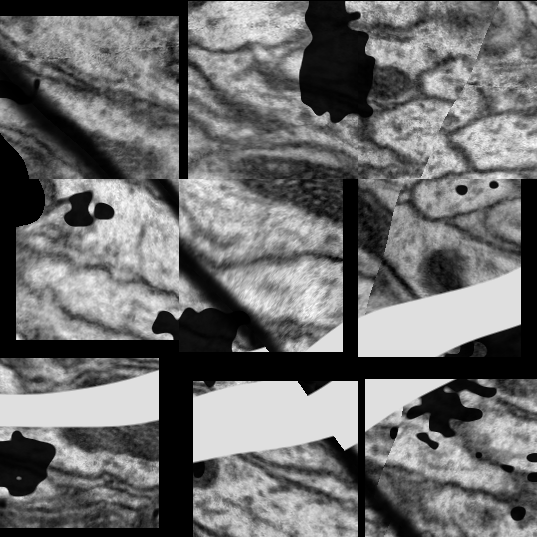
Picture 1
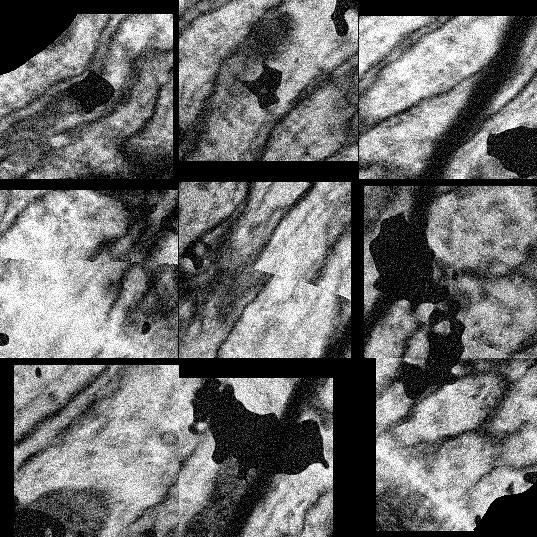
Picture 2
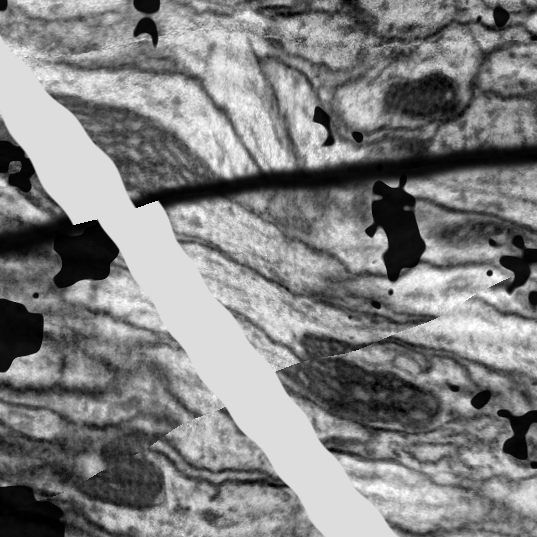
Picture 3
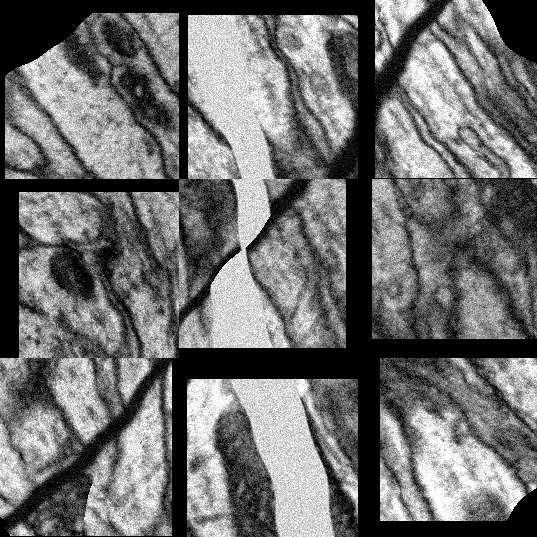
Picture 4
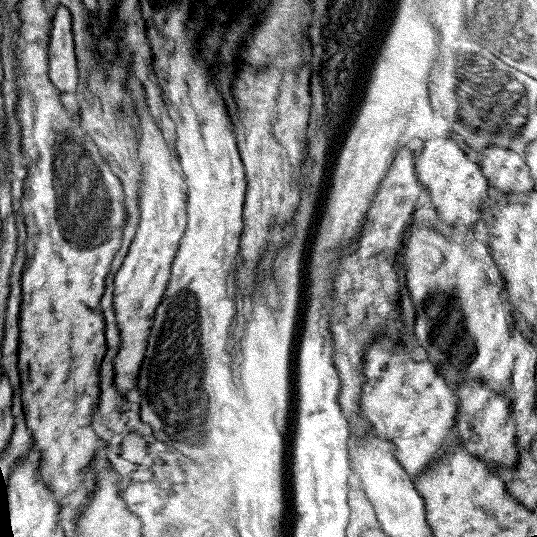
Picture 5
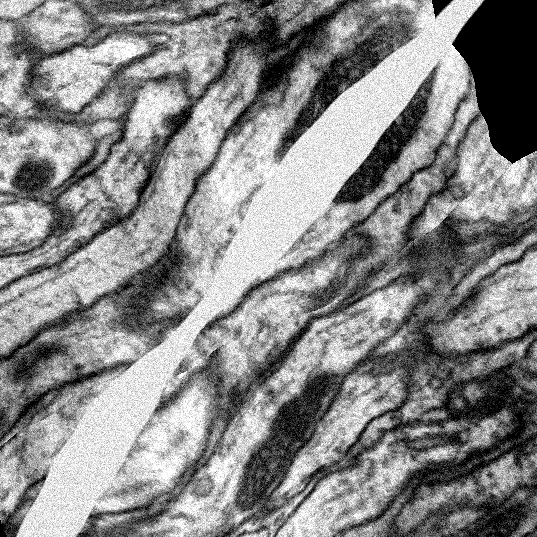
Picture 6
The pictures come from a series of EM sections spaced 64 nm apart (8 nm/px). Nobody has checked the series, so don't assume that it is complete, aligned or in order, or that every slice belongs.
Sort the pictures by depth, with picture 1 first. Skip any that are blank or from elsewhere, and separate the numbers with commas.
1, 5, 3, 4, 6, 2

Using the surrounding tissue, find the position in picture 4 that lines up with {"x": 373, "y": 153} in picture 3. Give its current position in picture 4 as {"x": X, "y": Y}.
{"x": 130, "y": 300}

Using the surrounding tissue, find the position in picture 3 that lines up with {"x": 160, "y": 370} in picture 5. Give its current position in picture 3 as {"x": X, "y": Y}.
{"x": 341, "y": 401}

